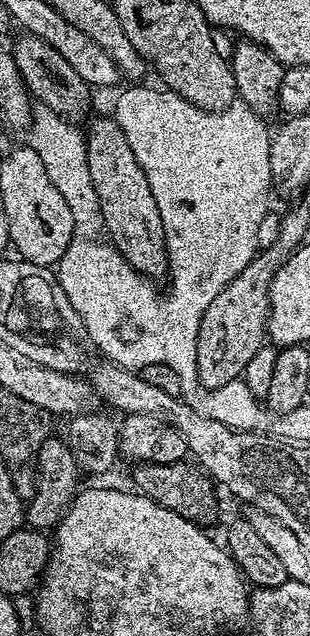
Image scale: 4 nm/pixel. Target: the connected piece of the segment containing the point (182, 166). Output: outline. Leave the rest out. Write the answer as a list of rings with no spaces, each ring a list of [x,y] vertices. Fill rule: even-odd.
[[[139,85],[139,107],[147,107],[147,115],[155,115],[159,107],[179,107],[175,111],[175,123],[163,123],[163,127],[171,127],[171,135],[163,139],[163,147],[159,147],[159,155],[163,155],[163,163],[159,163],[159,179],[155,179],[153,197],[159,195],[157,209],[161,209],[161,221],[167,246],[167,269],[171,288],[162,295],[151,287],[146,287],[144,276],[133,270],[123,256],[110,250],[99,251],[99,243],[95,238],[104,230],[103,216],[99,214],[99,204],[94,201],[83,203],[83,195],[79,191],[63,191],[65,205],[69,205],[69,213],[73,213],[75,228],[73,237],[65,249],[65,253],[57,264],[57,278],[65,297],[69,297],[69,305],[79,314],[82,330],[100,347],[107,351],[106,358],[118,367],[143,369],[139,367],[168,367],[179,378],[178,390],[182,398],[197,413],[209,417],[213,421],[221,421],[221,425],[231,427],[234,431],[258,432],[269,418],[264,404],[249,393],[249,389],[241,381],[205,388],[197,377],[197,333],[201,329],[201,317],[205,317],[205,309],[213,302],[213,297],[249,265],[249,261],[257,253],[259,230],[263,227],[263,218],[267,215],[267,194],[273,191],[271,166],[269,165],[269,145],[272,132],[267,131],[264,120],[249,105],[241,101],[230,103],[224,111],[201,111],[192,109],[181,96],[166,89],[158,95],[147,95],[147,85]]]

